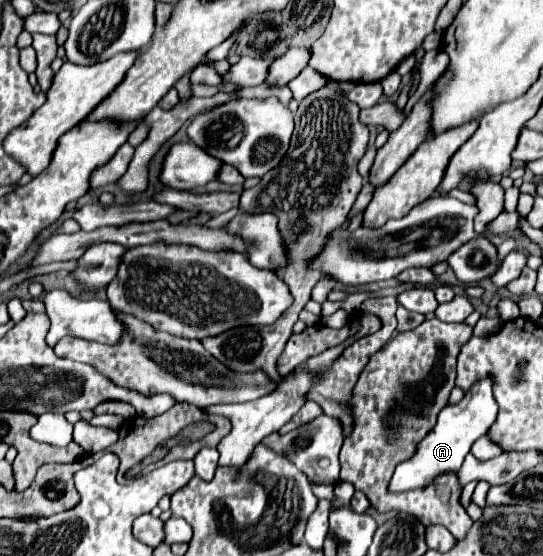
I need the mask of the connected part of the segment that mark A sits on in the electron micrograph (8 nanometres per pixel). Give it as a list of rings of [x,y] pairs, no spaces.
[[[482,379],[476,383],[476,387],[472,387],[470,391],[464,393],[464,399],[460,403],[448,405],[446,409],[440,411],[438,423],[420,441],[416,453],[396,467],[388,489],[392,493],[414,491],[414,489],[428,487],[434,479],[438,479],[446,473],[458,473],[458,469],[462,467],[464,457],[470,453],[474,441],[488,433],[490,425],[496,421],[496,415],[498,415],[498,405],[492,395],[492,381]]]

